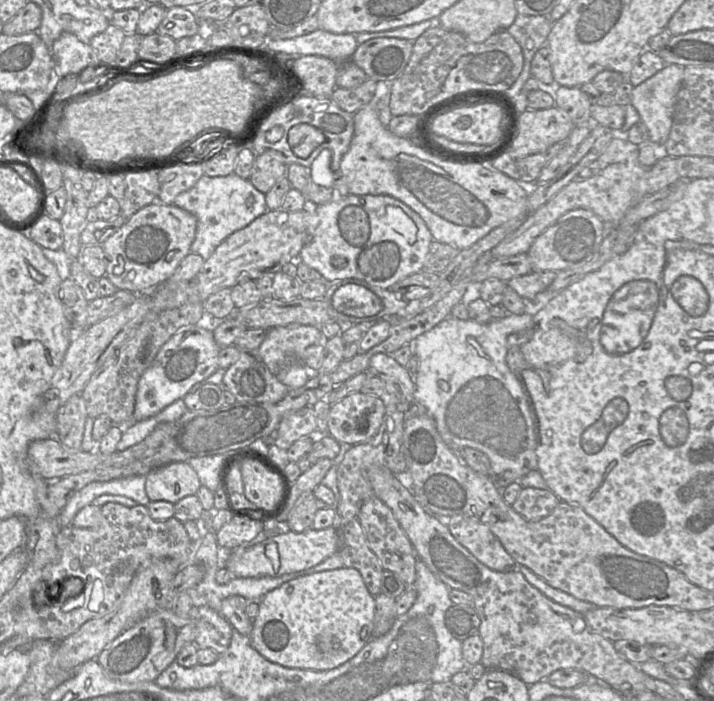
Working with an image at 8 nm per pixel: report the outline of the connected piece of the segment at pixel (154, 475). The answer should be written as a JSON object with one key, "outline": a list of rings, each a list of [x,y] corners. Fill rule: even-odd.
{"outline":[[[172,462],[146,475],[145,490],[151,502],[176,504],[187,496],[196,495],[201,486],[196,471],[188,462]]]}

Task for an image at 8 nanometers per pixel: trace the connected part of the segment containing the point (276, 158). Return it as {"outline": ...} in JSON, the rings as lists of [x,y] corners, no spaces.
{"outline":[[[277,151],[256,154],[249,180],[256,189],[266,194],[279,179],[286,177],[287,167],[284,157]]]}

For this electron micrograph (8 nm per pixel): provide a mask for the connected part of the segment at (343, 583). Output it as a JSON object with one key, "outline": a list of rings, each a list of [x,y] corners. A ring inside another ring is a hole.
{"outline":[[[355,568],[326,570],[290,580],[260,600],[251,645],[267,660],[287,668],[337,668],[373,639],[374,597]]]}

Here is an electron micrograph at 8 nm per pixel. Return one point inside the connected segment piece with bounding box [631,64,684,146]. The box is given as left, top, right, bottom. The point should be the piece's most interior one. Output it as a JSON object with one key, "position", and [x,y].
{"position":[654,99]}

